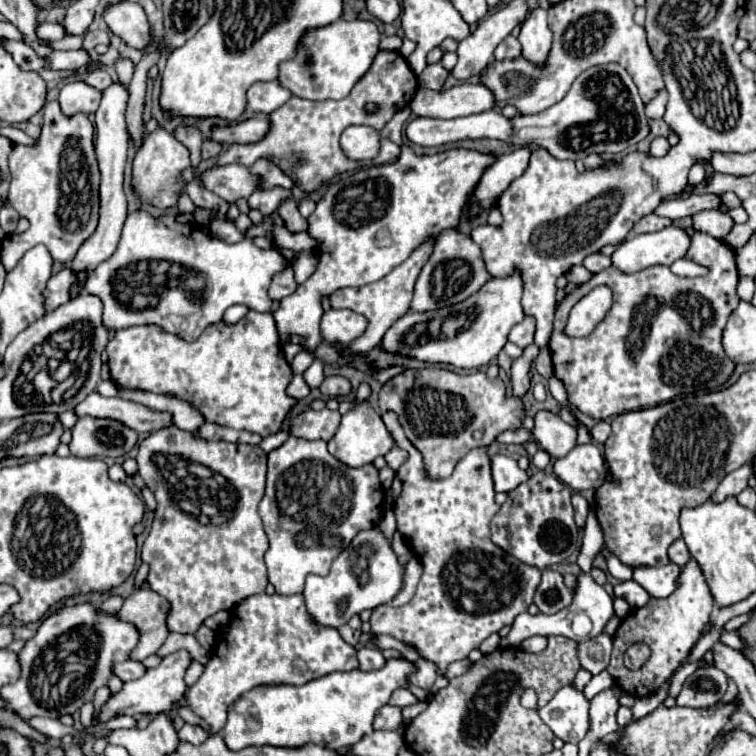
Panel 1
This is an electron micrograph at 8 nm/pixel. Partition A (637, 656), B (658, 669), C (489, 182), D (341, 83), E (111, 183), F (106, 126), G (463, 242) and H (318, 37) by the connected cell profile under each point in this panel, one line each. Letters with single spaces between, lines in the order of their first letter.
A
B
C
D H
E F
G

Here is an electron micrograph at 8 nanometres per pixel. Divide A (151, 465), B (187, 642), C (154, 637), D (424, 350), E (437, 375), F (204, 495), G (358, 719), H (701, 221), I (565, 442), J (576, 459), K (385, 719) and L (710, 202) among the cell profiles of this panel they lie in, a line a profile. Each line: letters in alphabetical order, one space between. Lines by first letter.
A F
B
C
D
E
G
H
I
J
K
L

